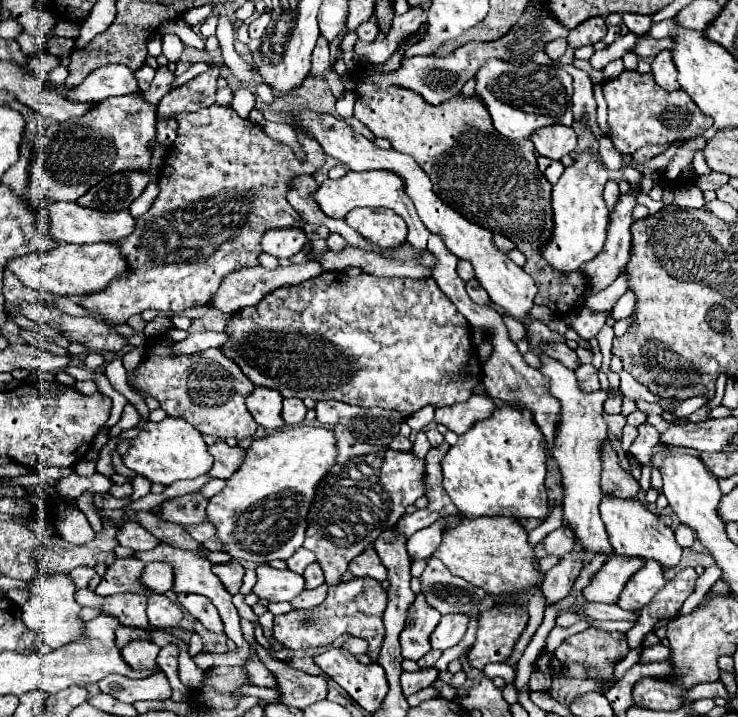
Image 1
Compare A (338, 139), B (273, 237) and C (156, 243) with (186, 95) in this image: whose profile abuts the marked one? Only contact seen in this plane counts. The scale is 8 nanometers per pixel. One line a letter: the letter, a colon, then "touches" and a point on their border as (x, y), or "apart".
A: apart
B: apart
C: touches (194, 111)

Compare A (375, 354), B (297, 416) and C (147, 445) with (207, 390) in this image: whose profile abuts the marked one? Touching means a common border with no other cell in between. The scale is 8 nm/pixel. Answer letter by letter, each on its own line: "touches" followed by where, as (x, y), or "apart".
A: touches (238, 367)
B: apart
C: touches (186, 421)

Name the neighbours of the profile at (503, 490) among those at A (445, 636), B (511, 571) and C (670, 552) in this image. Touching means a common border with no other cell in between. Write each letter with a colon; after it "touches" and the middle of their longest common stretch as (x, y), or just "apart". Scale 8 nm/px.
A: apart
B: touches (489, 516)
C: apart

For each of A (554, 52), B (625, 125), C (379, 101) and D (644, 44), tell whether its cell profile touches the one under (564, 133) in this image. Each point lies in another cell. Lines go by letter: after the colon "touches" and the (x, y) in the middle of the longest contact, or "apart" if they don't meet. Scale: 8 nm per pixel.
A: apart
B: apart
C: touches (532, 143)
D: apart

